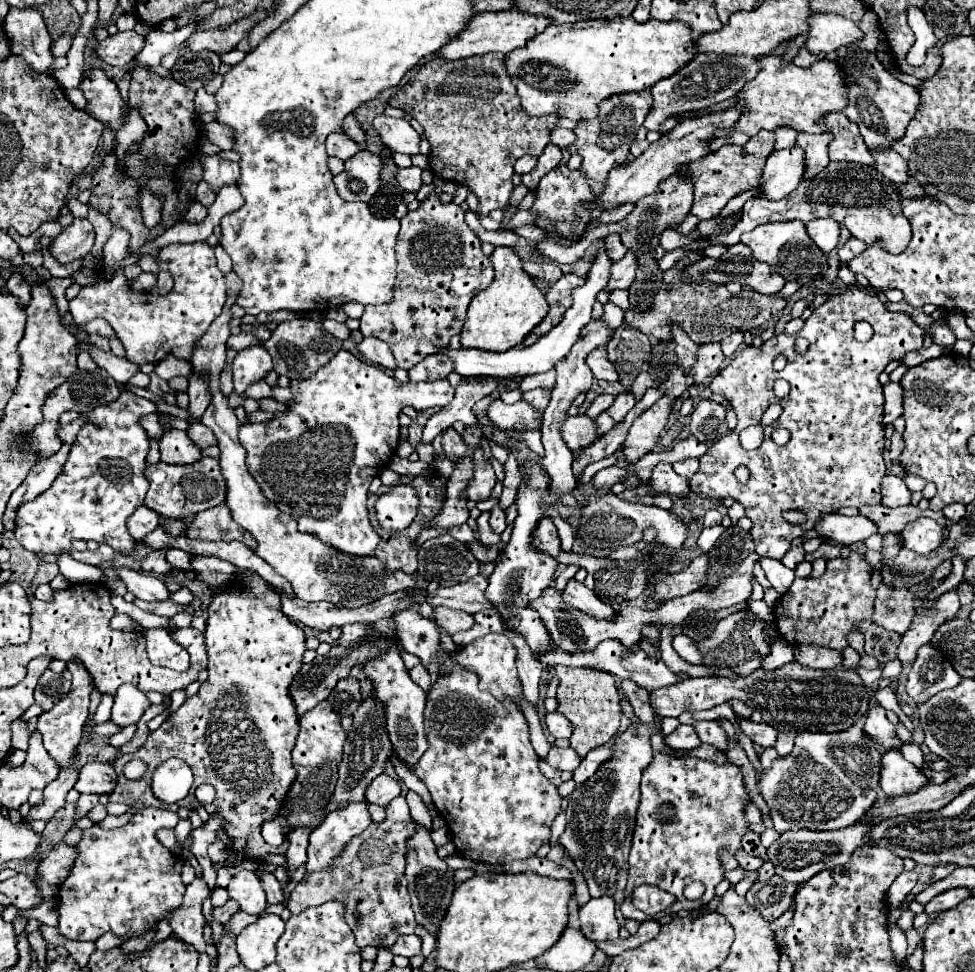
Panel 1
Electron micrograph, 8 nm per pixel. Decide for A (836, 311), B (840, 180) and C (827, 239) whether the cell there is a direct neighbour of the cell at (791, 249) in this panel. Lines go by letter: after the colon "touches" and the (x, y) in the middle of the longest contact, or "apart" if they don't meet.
A: apart
B: touches (771, 223)
C: touches (813, 240)

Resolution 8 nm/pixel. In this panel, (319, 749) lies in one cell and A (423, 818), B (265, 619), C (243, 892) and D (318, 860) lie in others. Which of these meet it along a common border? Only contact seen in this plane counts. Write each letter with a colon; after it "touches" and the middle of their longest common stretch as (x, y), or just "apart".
A: apart
B: touches (285, 795)
C: apart
D: touches (320, 822)

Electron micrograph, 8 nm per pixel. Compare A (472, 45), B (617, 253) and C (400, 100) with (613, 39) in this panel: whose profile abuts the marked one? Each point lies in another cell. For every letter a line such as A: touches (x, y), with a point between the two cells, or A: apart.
A: touches (530, 40)
B: apart
C: touches (518, 95)

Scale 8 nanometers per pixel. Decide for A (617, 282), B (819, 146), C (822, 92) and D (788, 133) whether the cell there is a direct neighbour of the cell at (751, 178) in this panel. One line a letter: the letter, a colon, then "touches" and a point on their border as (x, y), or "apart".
A: apart
B: apart
C: touches (762, 129)
D: touches (774, 140)

